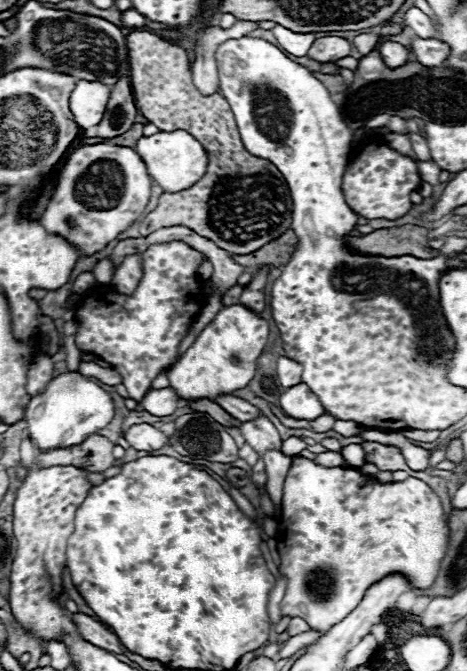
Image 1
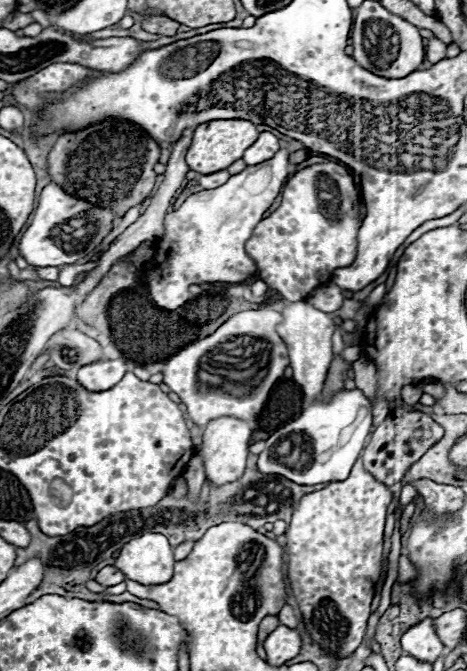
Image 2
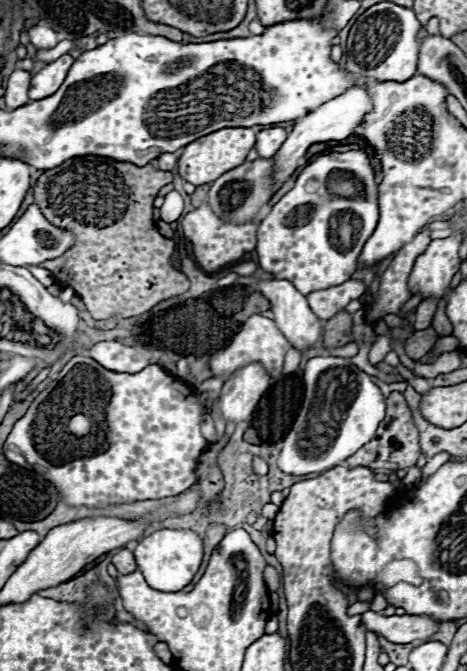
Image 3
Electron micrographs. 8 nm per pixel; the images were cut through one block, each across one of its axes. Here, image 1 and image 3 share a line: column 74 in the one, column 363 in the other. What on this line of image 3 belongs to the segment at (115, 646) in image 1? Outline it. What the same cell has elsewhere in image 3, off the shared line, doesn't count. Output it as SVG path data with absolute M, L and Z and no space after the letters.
M364 612L362 624L368 632L384 636L394 644L408 644L412 640L426 640L438 630L438 622L428 616L380 616L378 612Z

